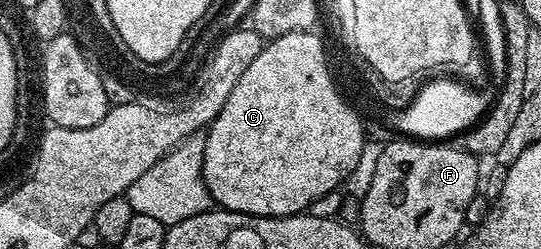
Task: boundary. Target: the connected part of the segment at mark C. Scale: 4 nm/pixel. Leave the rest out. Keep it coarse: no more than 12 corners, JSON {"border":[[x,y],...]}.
{"border":[[318,36],[271,39],[204,134],[217,207],[303,214],[366,136]]}

